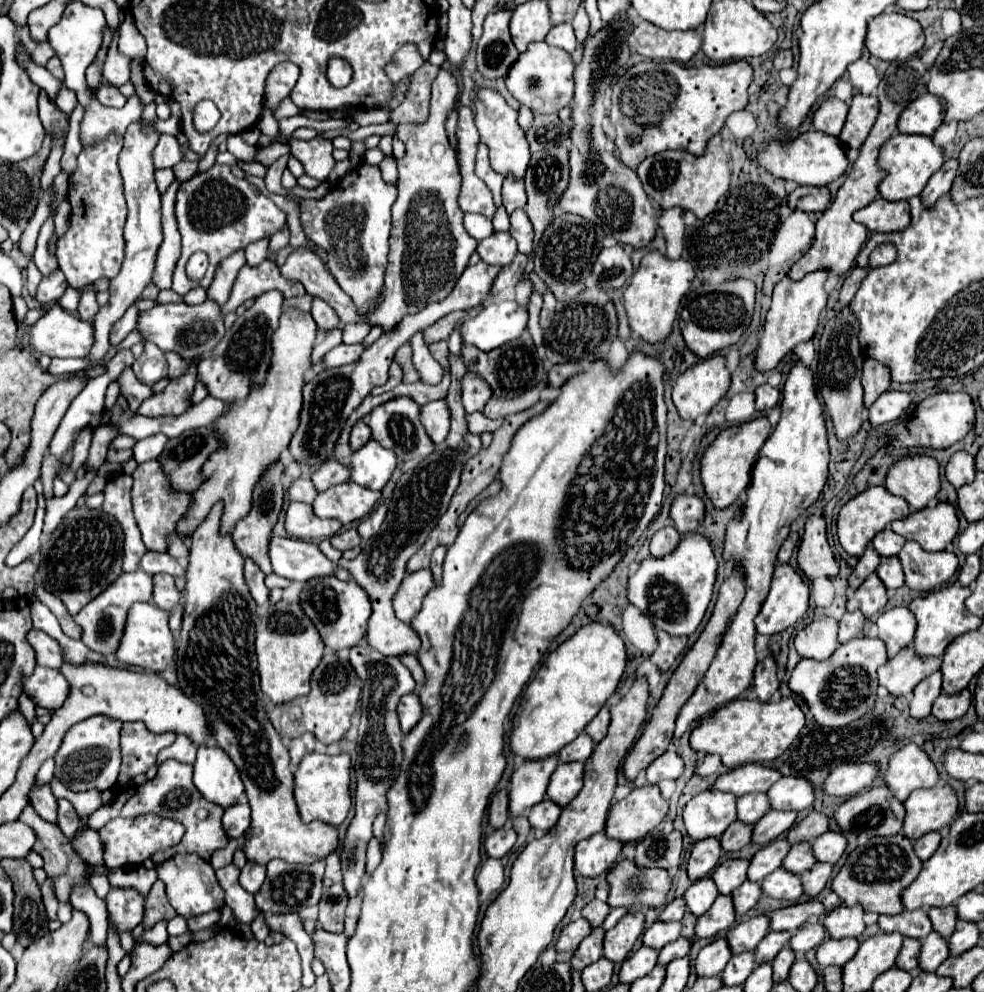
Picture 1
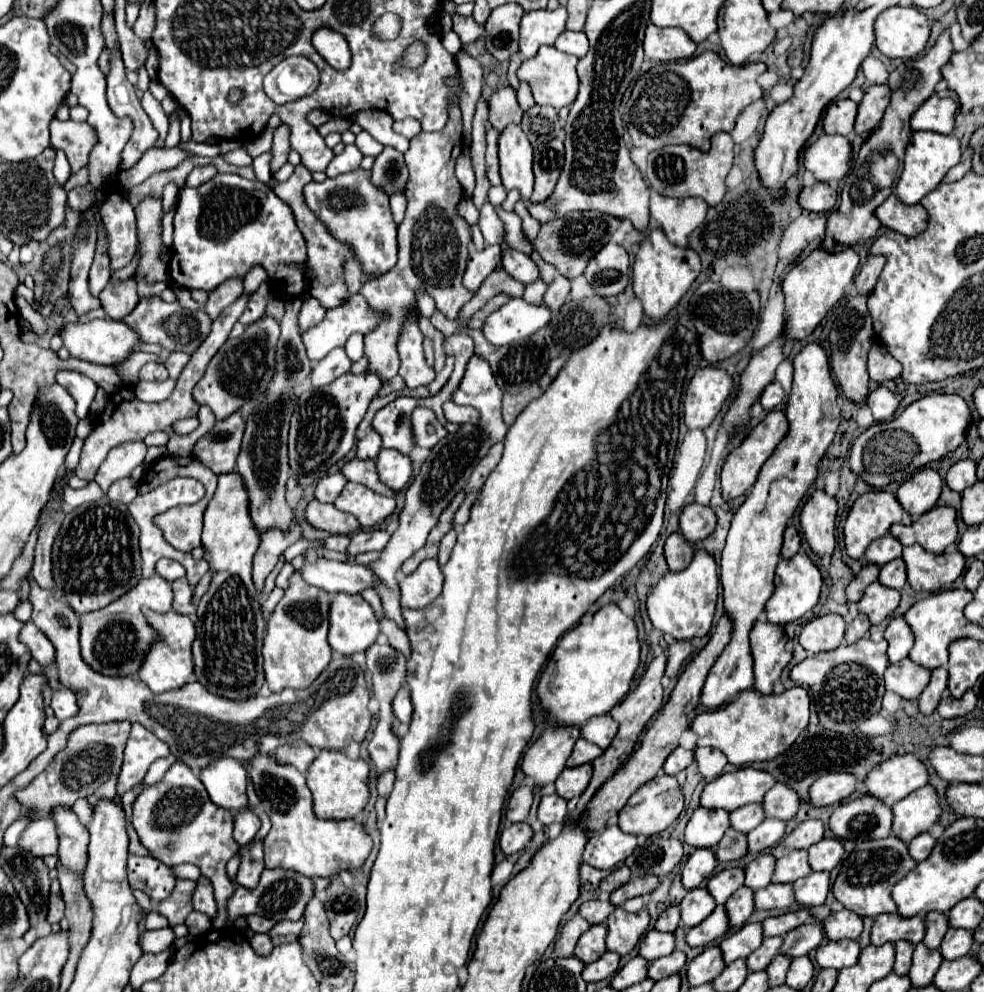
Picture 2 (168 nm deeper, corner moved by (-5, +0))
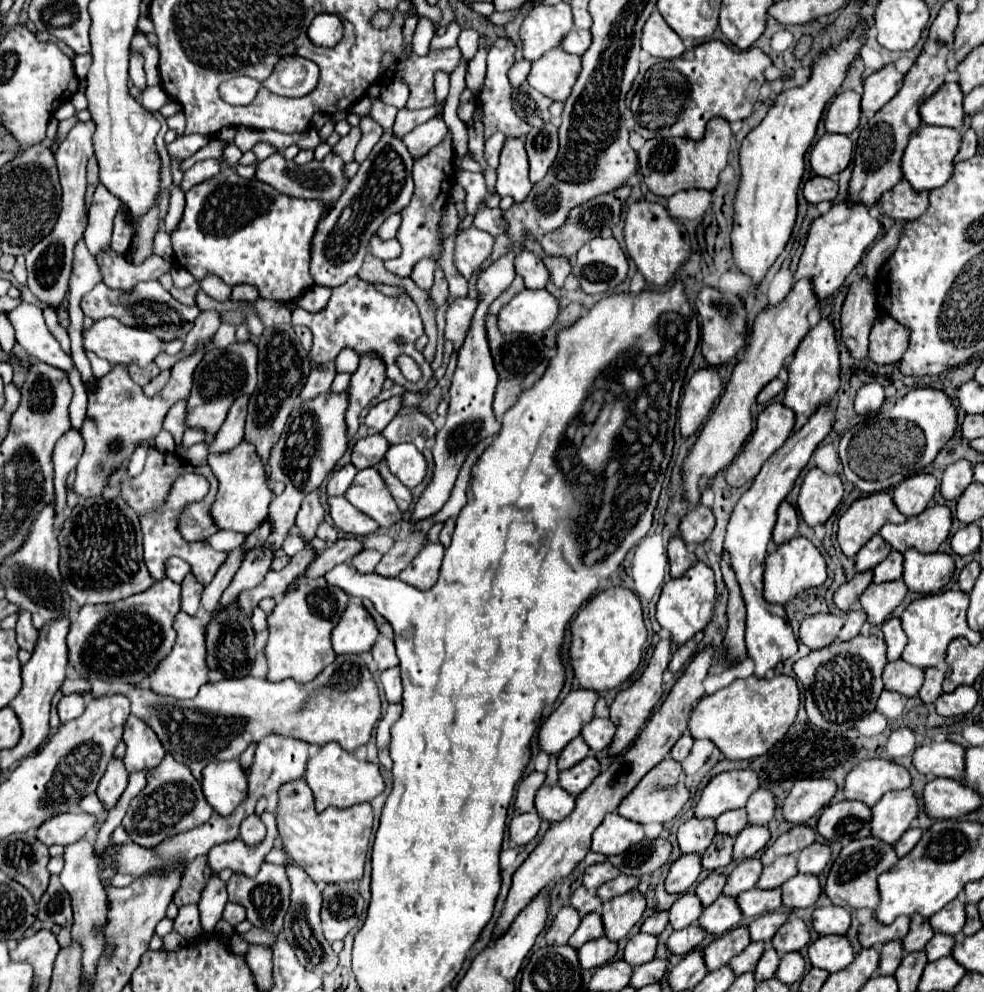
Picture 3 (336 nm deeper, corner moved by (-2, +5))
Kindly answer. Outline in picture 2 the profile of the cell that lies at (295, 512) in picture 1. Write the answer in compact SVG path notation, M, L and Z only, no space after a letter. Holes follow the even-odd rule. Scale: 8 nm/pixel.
M316 499L310 501L304 509L304 519L320 531L328 531L332 535L348 535L354 529L360 529L360 523L354 515L334 509L334 505L318 503Z

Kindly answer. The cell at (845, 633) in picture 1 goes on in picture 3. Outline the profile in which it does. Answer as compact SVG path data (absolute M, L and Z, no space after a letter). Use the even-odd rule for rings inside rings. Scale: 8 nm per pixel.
M851 610L851 612L847 614L847 618L845 618L845 626L843 626L841 632L839 632L839 640L845 642L845 640L855 638L855 636L859 634L861 626L865 624L865 618L867 618L865 610Z

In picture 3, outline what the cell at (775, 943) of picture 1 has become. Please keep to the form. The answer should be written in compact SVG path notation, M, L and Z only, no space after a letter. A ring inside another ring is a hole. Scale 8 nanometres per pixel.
M751 942L739 956L731 958L729 968L733 970L733 974L741 976L745 972L753 972L757 962L759 962L759 958L761 958L761 954L763 954L763 948L765 948L763 942Z

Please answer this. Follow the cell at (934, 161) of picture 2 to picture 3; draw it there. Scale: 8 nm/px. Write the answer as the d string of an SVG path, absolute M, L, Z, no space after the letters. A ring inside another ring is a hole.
M923 124L921 128L917 128L913 132L913 136L909 138L909 144L905 148L905 154L903 154L905 178L911 182L911 186L917 192L941 188L953 174L953 160L955 160L955 154L959 152L959 144L961 144L961 134L957 130L945 128L945 126Z

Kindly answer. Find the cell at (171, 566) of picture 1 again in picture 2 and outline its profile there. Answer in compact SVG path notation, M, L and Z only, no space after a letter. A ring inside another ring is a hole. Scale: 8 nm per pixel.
M160 559L160 561L156 563L156 573L158 573L160 577L164 577L166 581L174 581L174 579L182 577L186 571L184 571L184 567L182 567L178 561Z

